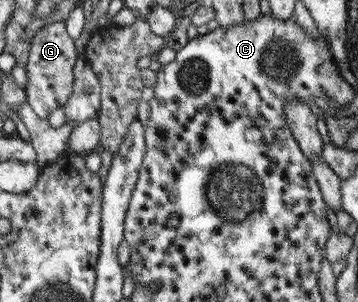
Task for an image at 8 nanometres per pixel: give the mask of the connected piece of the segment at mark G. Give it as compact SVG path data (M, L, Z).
M66 20L51 21L50 24L35 31L30 38L29 57L26 64L28 83L24 91L26 101L35 110L35 115L46 120L54 111L64 107L71 99L75 86L75 68L78 59L77 48L73 38L67 36Z

